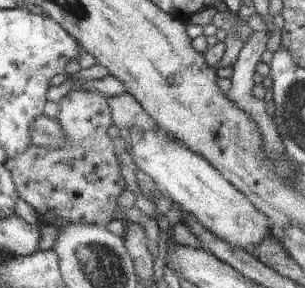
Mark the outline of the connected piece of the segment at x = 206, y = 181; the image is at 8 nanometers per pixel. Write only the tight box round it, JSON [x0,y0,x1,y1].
[129,129,270,254]

